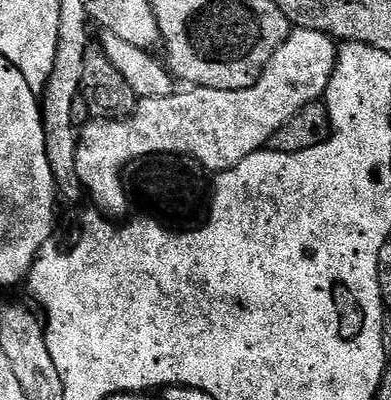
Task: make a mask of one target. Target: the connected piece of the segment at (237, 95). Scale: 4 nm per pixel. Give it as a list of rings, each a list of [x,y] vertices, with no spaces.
[[[295,28],[288,40],[276,51],[266,70],[258,77],[252,87],[244,87],[240,91],[220,91],[219,89],[191,88],[190,93],[176,91],[163,97],[143,97],[139,100],[134,112],[121,119],[91,120],[80,129],[78,154],[76,155],[76,171],[82,188],[95,201],[97,208],[105,216],[118,219],[128,205],[128,194],[122,186],[122,170],[130,161],[138,157],[147,157],[153,153],[178,153],[191,162],[202,166],[203,170],[221,171],[236,167],[248,155],[265,150],[270,140],[296,115],[312,101],[322,101],[326,96],[326,88],[332,80],[332,71],[338,62],[339,46],[329,33],[321,33],[312,29]]]

